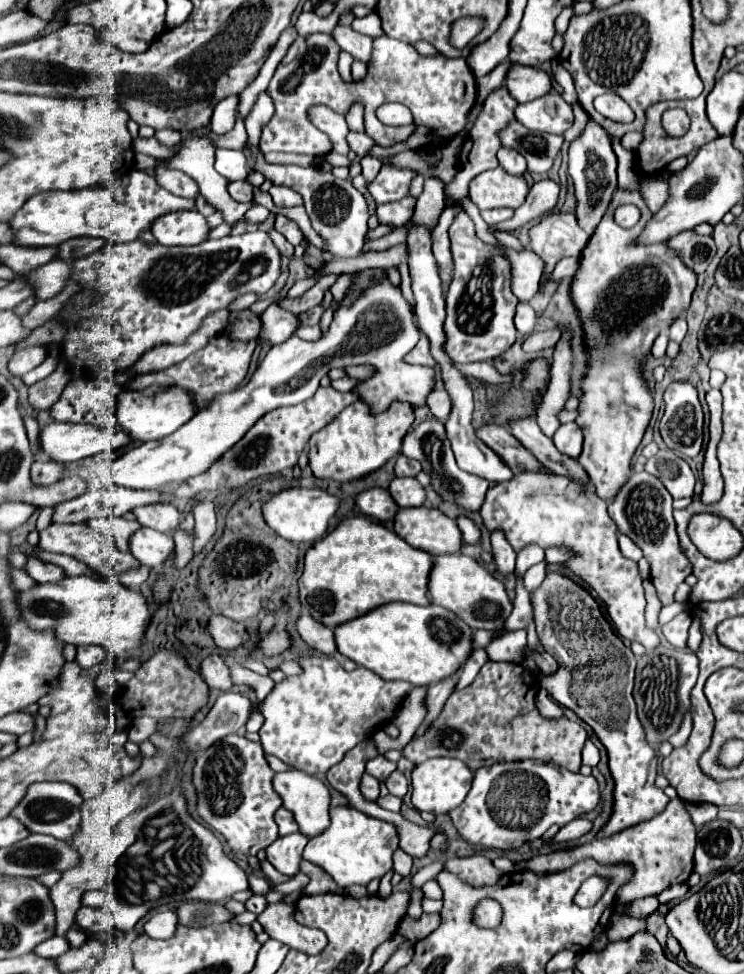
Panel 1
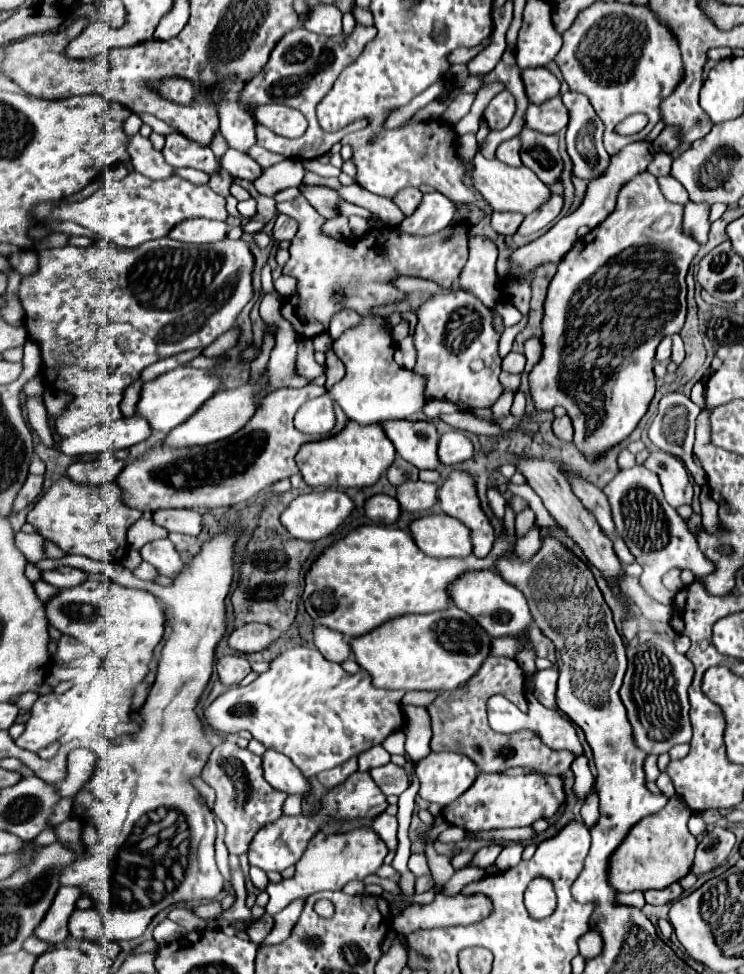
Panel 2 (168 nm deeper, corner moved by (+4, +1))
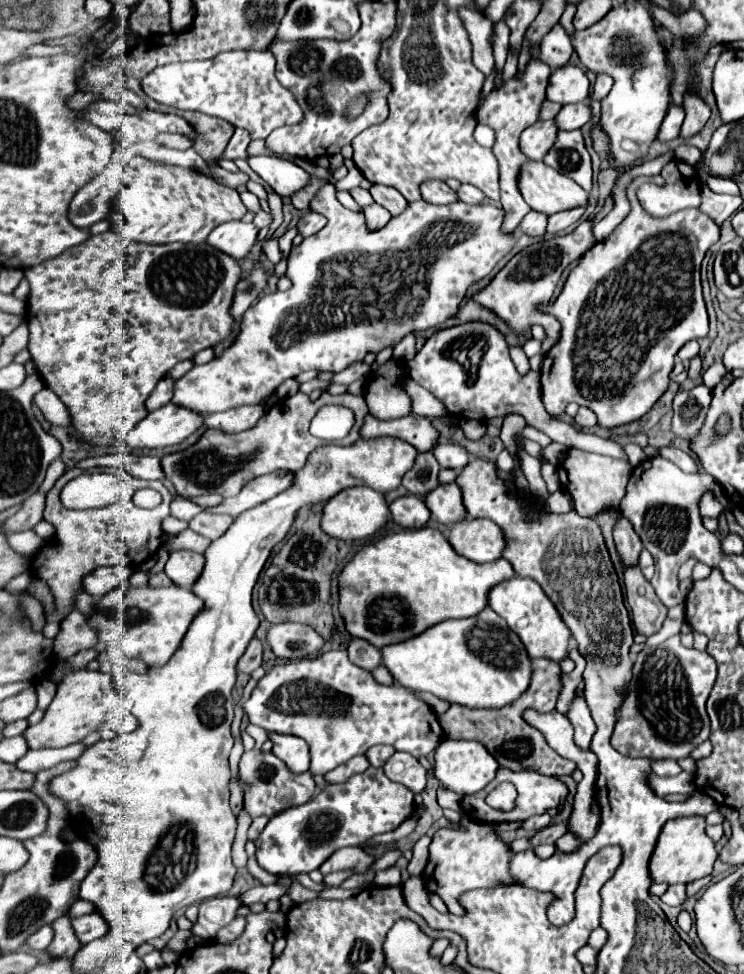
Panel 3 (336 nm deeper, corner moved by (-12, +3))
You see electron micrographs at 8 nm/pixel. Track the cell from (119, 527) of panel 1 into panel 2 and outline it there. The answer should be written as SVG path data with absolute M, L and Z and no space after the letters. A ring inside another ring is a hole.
M140 518L140 520L138 520L136 524L132 524L130 530L128 530L128 544L130 544L132 548L140 550L140 544L148 544L148 542L152 542L152 540L156 540L156 538L166 538L166 536L168 536L168 532L166 532L162 526L154 524L154 522L148 520L148 518Z

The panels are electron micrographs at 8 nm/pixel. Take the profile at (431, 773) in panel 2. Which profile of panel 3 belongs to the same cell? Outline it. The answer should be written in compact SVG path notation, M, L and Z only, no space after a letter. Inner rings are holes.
M442 740L440 746L436 748L436 764L434 764L434 776L438 778L438 782L460 794L460 796L470 796L478 790L482 790L494 776L498 770L498 762L496 758L484 748L484 744L480 742L468 742L468 740Z

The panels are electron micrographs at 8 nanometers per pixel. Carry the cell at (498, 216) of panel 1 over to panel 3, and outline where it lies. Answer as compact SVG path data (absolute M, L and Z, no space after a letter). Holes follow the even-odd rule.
M530 210L524 216L524 220L520 222L520 232L528 234L528 236L542 236L546 232L546 220L548 220L546 214Z

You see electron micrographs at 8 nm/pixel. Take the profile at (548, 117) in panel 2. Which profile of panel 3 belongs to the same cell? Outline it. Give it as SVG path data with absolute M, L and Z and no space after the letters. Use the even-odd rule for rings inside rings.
M586 102L566 104L560 108L560 112L554 118L558 130L576 130L584 126L588 120L590 120L590 106Z

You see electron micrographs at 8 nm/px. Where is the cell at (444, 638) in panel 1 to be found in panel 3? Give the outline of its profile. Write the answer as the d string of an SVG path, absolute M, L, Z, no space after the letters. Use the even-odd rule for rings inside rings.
M490 608L470 618L444 620L414 638L386 646L382 664L400 686L430 692L468 708L502 708L512 704L528 688L530 680L530 658L520 638Z

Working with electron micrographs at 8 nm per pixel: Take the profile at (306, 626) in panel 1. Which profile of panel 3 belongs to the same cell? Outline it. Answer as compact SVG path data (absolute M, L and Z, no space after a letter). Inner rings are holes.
M350 638L348 642L348 658L364 668L364 670L374 670L376 666L382 664L382 656L380 650L376 650L370 642L362 640L362 638Z

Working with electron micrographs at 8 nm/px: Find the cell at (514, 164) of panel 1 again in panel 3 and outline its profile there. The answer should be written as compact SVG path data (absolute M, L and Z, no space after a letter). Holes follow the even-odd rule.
M554 120L536 122L530 128L526 128L520 136L520 150L530 160L542 160L548 148L554 144L558 128L554 126Z

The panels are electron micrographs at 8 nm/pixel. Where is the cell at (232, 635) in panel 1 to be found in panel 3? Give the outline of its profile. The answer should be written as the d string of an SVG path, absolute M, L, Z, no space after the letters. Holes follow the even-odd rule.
M296 622L272 624L266 634L266 640L272 652L278 658L286 658L286 660L316 656L324 644L324 640L310 626Z

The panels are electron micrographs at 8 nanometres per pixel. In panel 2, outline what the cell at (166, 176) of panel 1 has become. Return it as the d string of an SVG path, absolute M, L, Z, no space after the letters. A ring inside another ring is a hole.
M134 134L134 136L126 136L126 150L130 154L130 162L134 166L136 172L160 180L160 178L168 178L174 174L174 168L170 164L166 164L162 152L154 150L150 140Z

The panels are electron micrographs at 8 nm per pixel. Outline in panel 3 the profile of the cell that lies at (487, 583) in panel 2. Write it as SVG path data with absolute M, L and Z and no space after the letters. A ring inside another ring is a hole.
M522 576L504 580L488 592L488 606L506 620L512 632L520 636L530 658L548 658L554 662L560 662L562 658L566 658L570 632L566 624L560 620L560 614L556 612L556 608L550 604L544 590L538 586L538 582Z

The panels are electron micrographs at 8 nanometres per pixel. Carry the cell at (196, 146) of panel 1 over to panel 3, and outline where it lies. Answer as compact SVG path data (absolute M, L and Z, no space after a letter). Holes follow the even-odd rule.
M353 167L349 169L345 178L335 181L334 185L338 191L349 191L352 188L359 186L363 179L364 177L360 170L357 167Z

